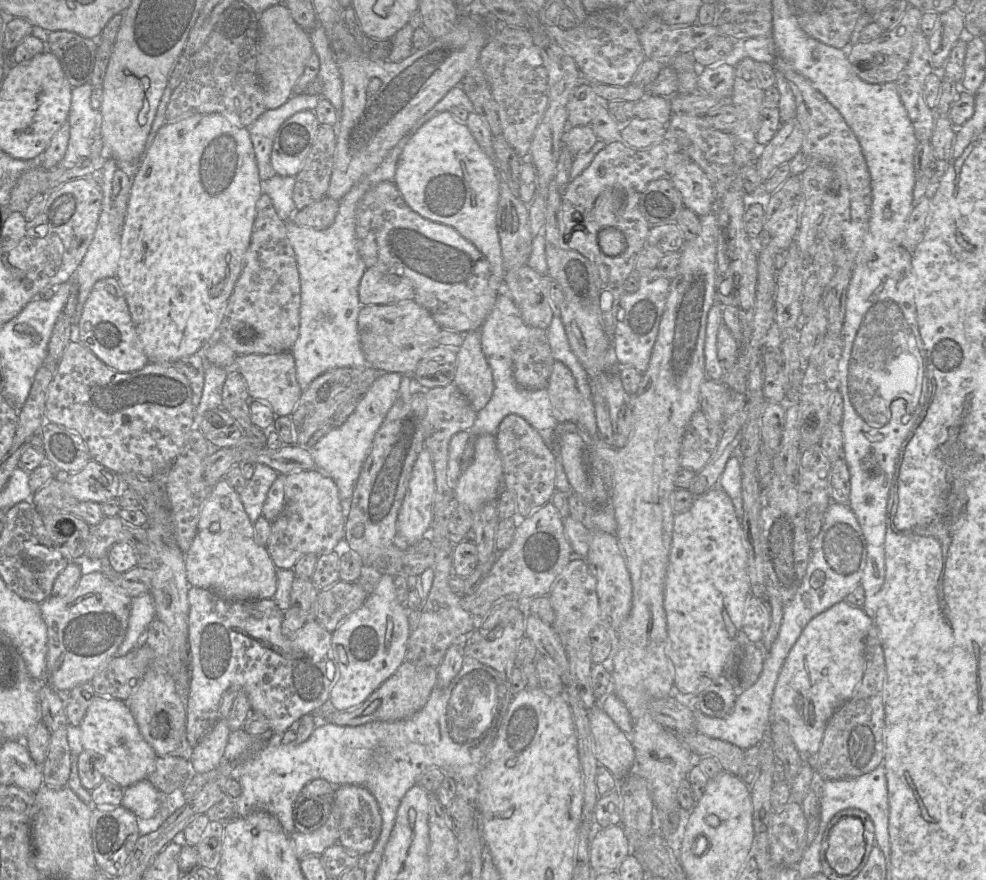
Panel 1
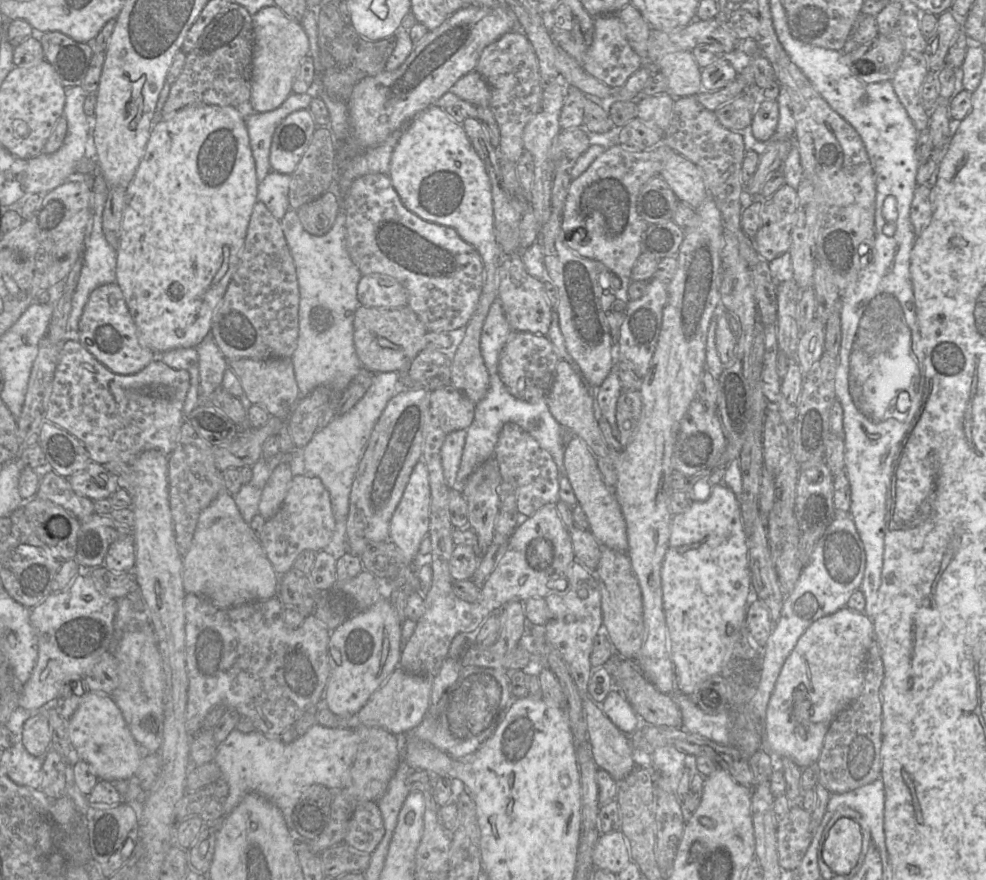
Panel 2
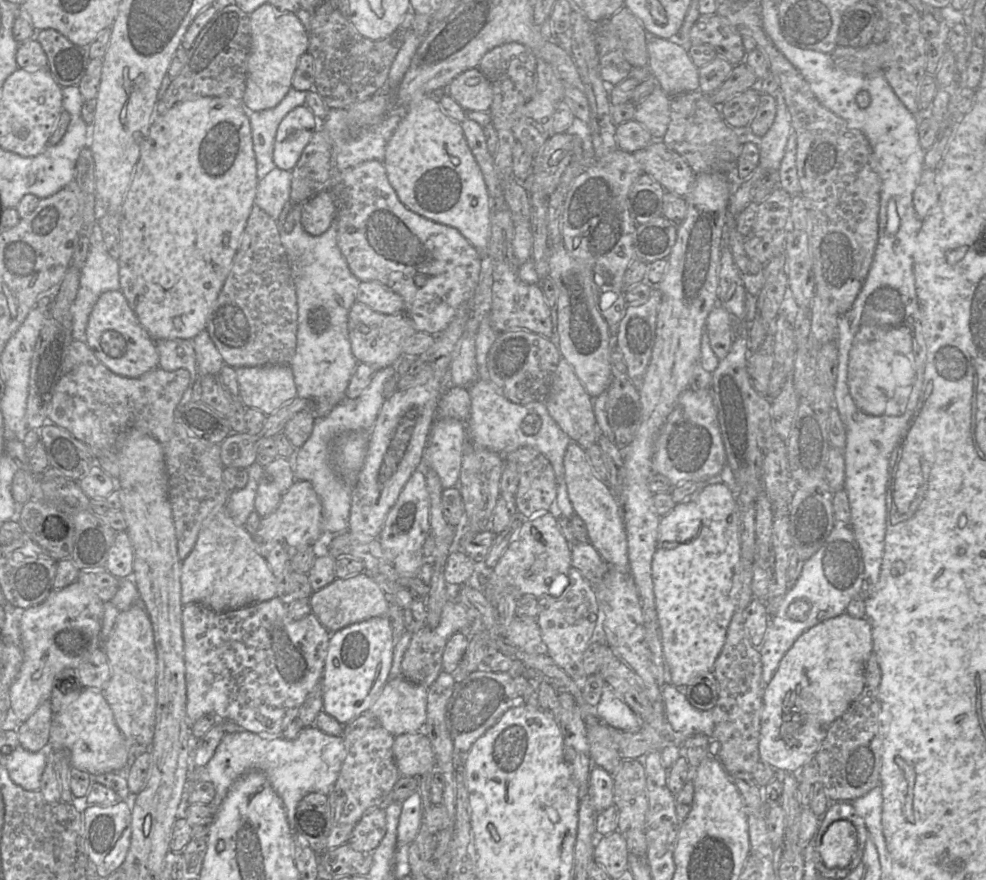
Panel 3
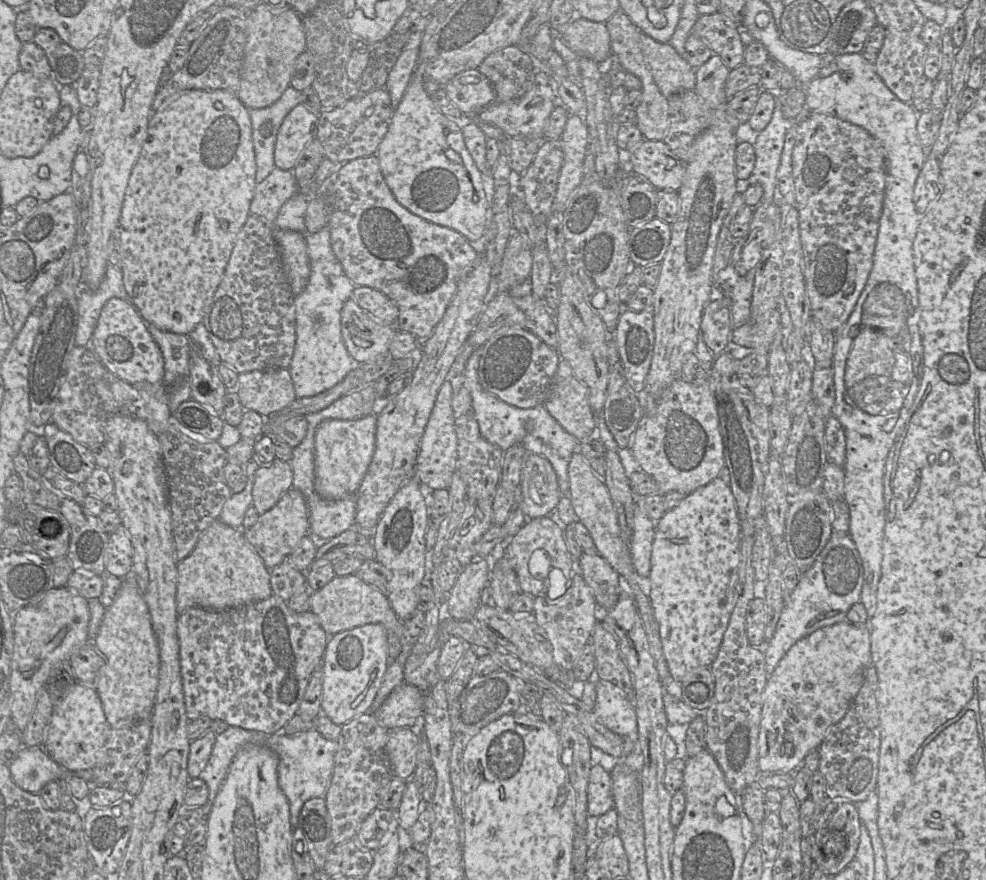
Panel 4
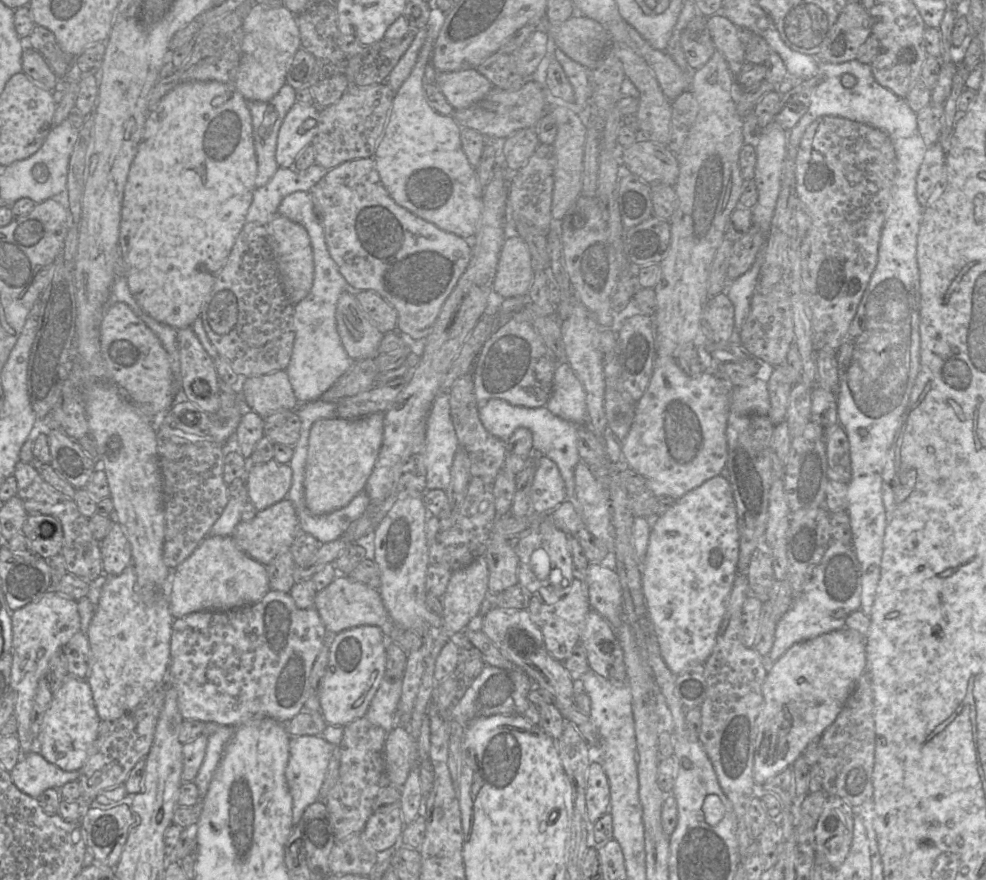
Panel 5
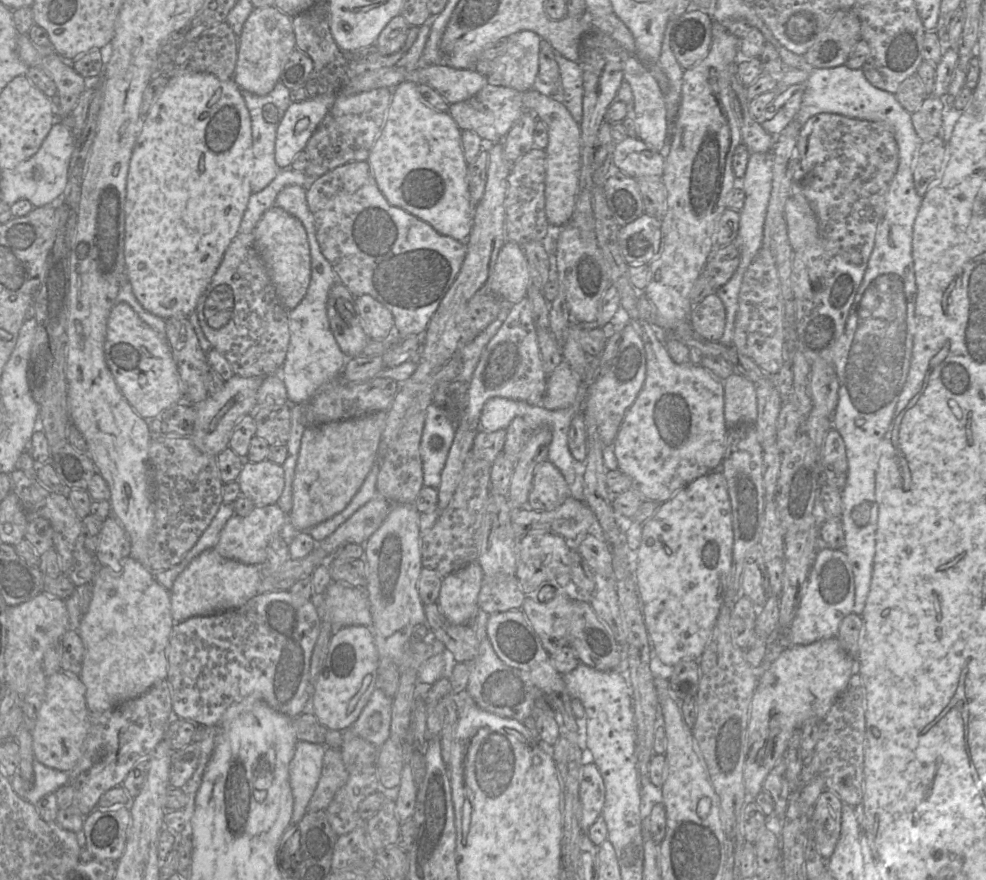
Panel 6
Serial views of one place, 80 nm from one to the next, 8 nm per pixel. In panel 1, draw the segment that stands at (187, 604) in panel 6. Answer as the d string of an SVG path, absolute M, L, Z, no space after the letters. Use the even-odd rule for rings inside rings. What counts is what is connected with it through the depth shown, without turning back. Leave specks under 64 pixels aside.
M224 478L215 484L202 507L197 532L185 554L185 569L190 586L211 590L229 601L273 599L276 593L277 568L267 549L256 542L254 525L245 512L241 498Z

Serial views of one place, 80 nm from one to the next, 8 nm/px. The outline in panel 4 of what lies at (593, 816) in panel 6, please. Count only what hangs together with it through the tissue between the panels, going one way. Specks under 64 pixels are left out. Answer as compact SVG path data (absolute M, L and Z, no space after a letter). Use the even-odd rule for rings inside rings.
M600 764L591 768L587 799L590 816L598 818L614 807L611 775Z

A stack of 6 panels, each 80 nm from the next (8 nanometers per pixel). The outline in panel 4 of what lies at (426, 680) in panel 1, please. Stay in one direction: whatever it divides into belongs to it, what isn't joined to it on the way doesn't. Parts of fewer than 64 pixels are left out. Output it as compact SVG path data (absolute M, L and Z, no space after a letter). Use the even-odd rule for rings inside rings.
M406 682L396 687L374 713L389 731L411 728L420 716L424 716L424 694Z

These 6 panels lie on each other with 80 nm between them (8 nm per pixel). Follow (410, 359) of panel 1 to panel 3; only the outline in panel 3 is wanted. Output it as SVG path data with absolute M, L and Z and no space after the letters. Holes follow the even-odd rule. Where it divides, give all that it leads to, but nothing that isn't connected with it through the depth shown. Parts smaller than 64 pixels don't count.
M355 302L348 316L348 333L351 350L358 363L371 364L379 368L392 366L400 357L402 341L416 332L406 313L387 315L376 312L367 305Z

